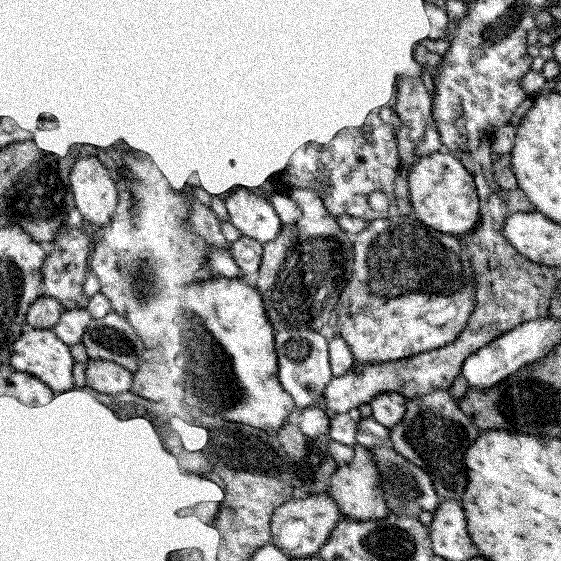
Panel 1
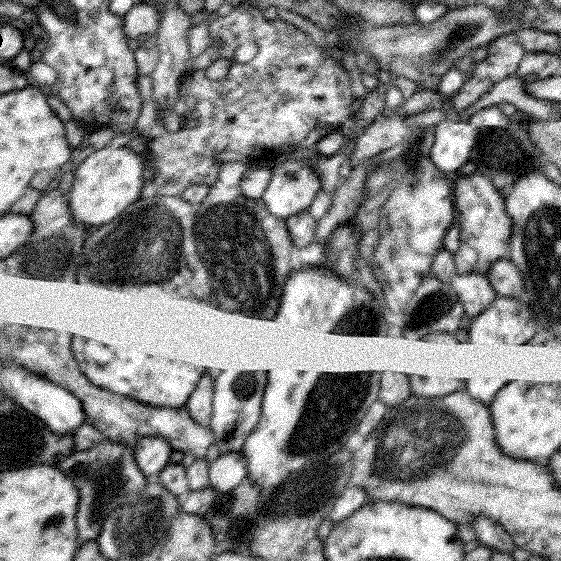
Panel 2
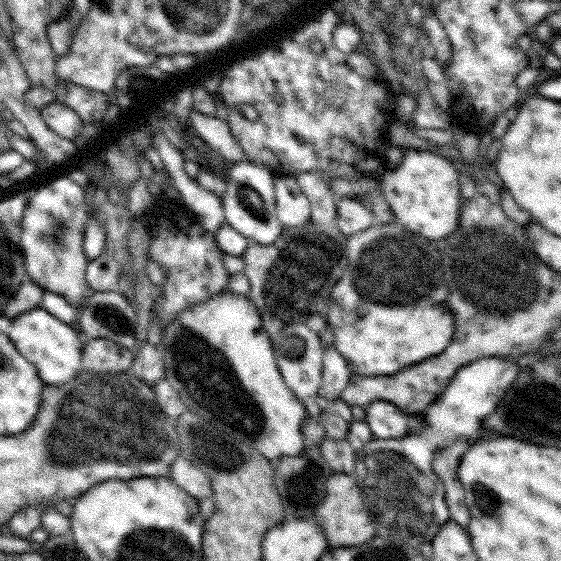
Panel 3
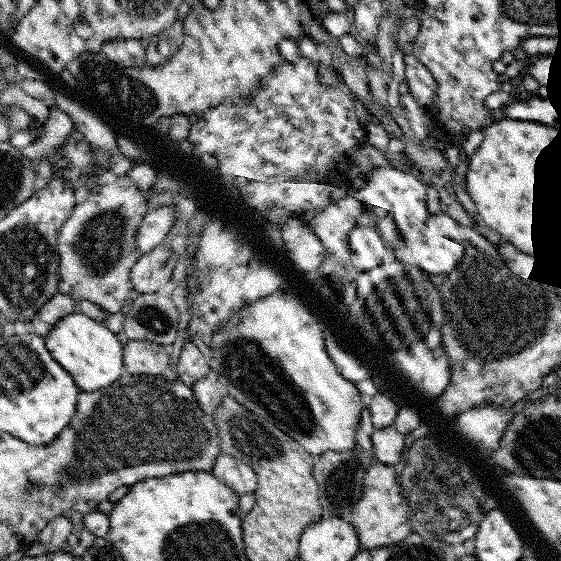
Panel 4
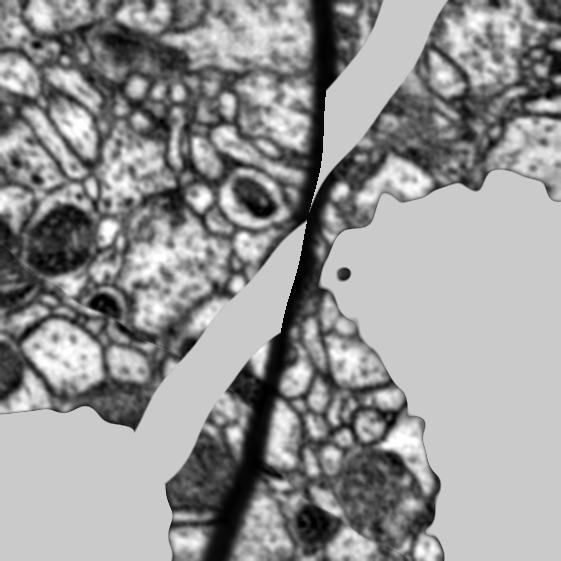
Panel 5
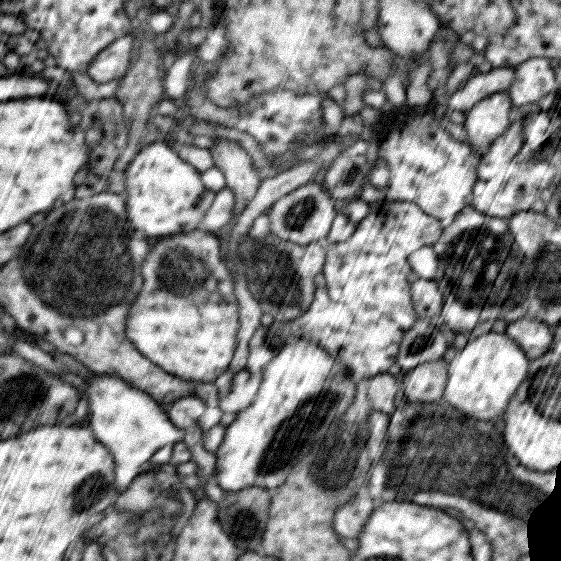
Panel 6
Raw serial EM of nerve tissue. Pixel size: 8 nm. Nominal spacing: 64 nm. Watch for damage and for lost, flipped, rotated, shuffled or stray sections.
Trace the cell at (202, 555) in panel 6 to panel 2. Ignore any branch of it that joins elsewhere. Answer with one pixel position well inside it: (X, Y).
(190, 543)

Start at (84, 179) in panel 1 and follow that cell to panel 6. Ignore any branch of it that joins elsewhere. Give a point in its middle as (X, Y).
(486, 122)

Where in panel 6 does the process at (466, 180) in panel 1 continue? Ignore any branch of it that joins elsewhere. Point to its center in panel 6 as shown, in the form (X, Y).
(164, 196)

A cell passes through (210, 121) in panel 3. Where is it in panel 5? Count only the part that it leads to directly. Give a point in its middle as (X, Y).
(224, 135)

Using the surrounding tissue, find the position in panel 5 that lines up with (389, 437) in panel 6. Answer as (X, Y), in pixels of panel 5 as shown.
(225, 455)

